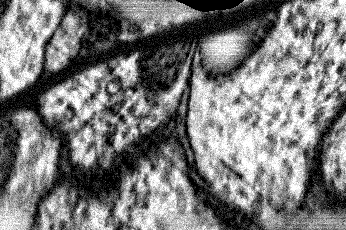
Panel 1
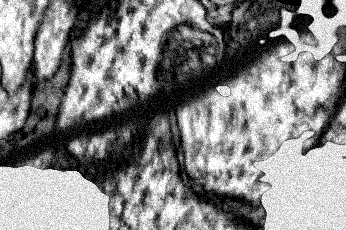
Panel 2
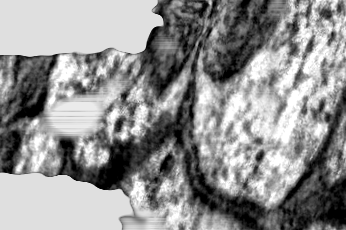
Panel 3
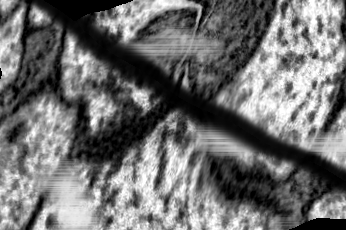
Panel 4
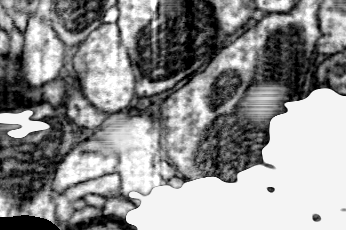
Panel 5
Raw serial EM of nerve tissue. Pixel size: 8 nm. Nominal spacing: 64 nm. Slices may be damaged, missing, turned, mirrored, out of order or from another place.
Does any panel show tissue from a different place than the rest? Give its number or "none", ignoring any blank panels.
5

